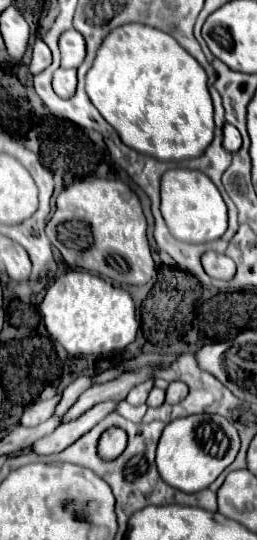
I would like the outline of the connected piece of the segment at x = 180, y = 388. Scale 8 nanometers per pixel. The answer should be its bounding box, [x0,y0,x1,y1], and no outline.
[167,382,187,404]

